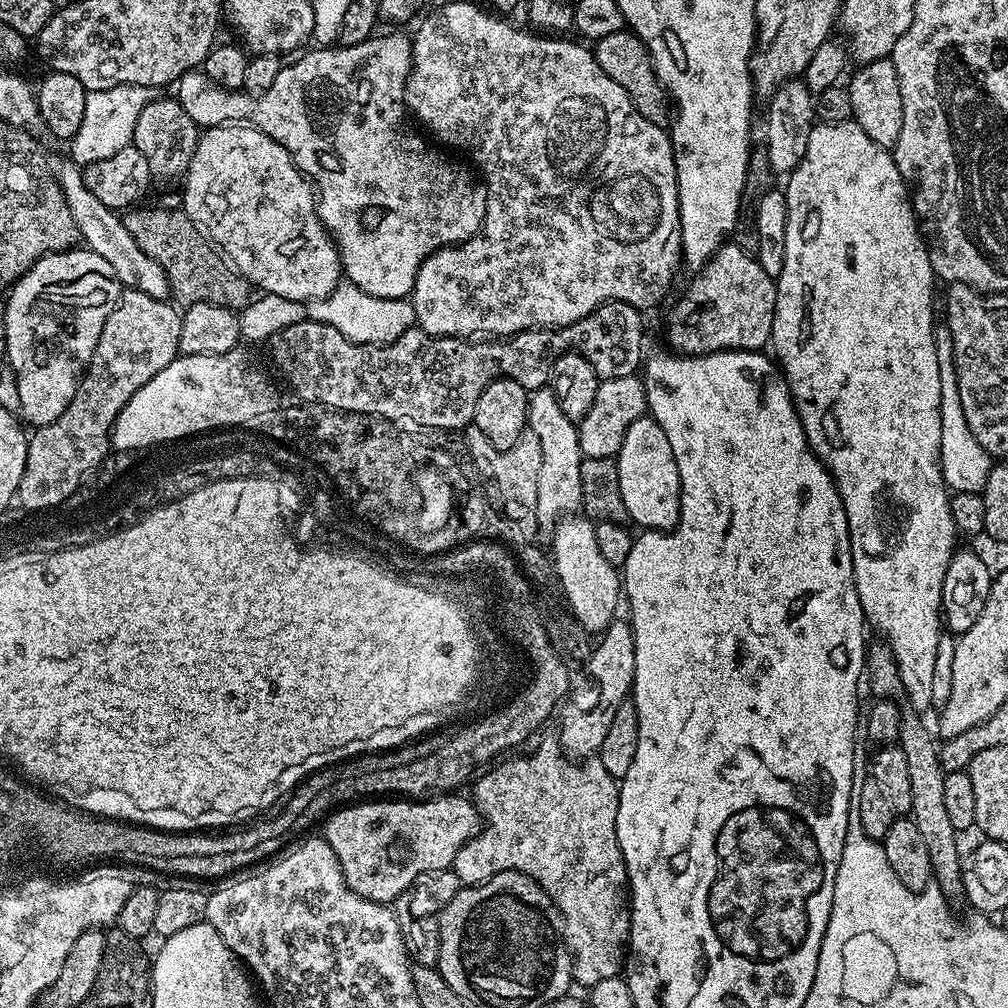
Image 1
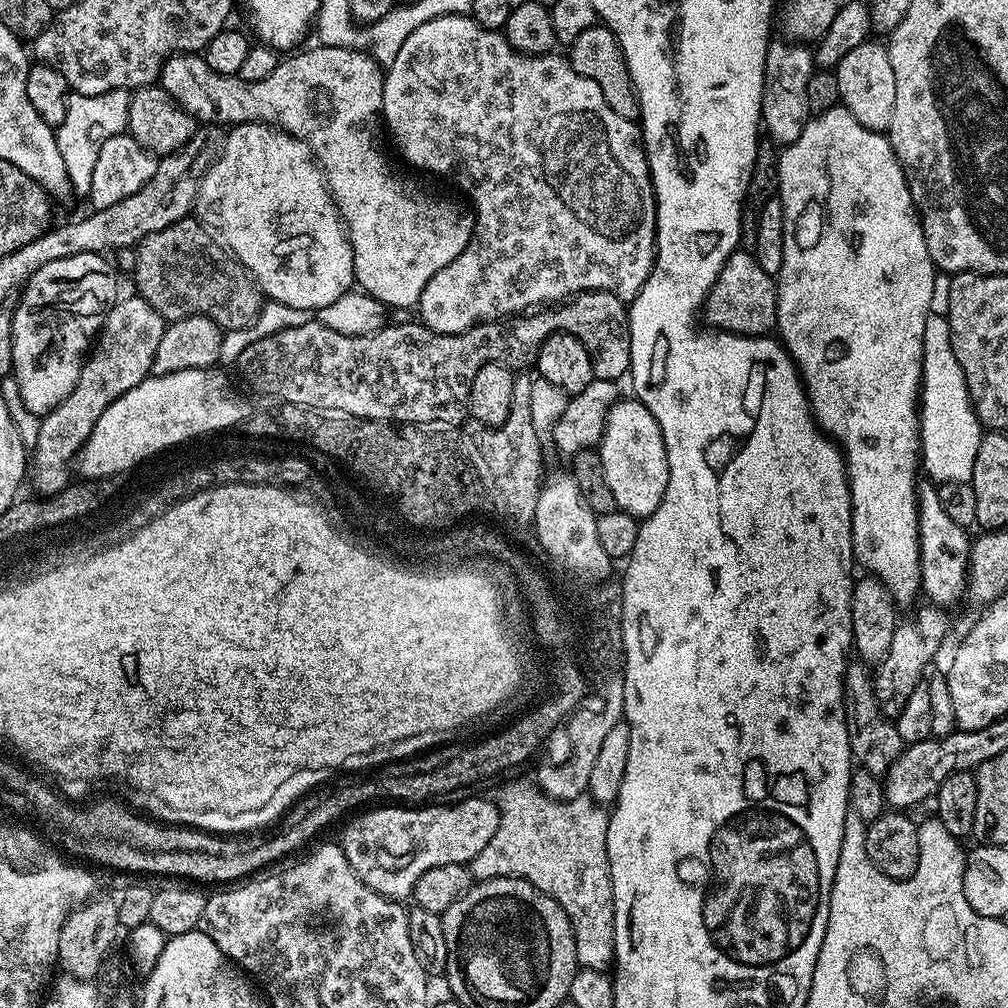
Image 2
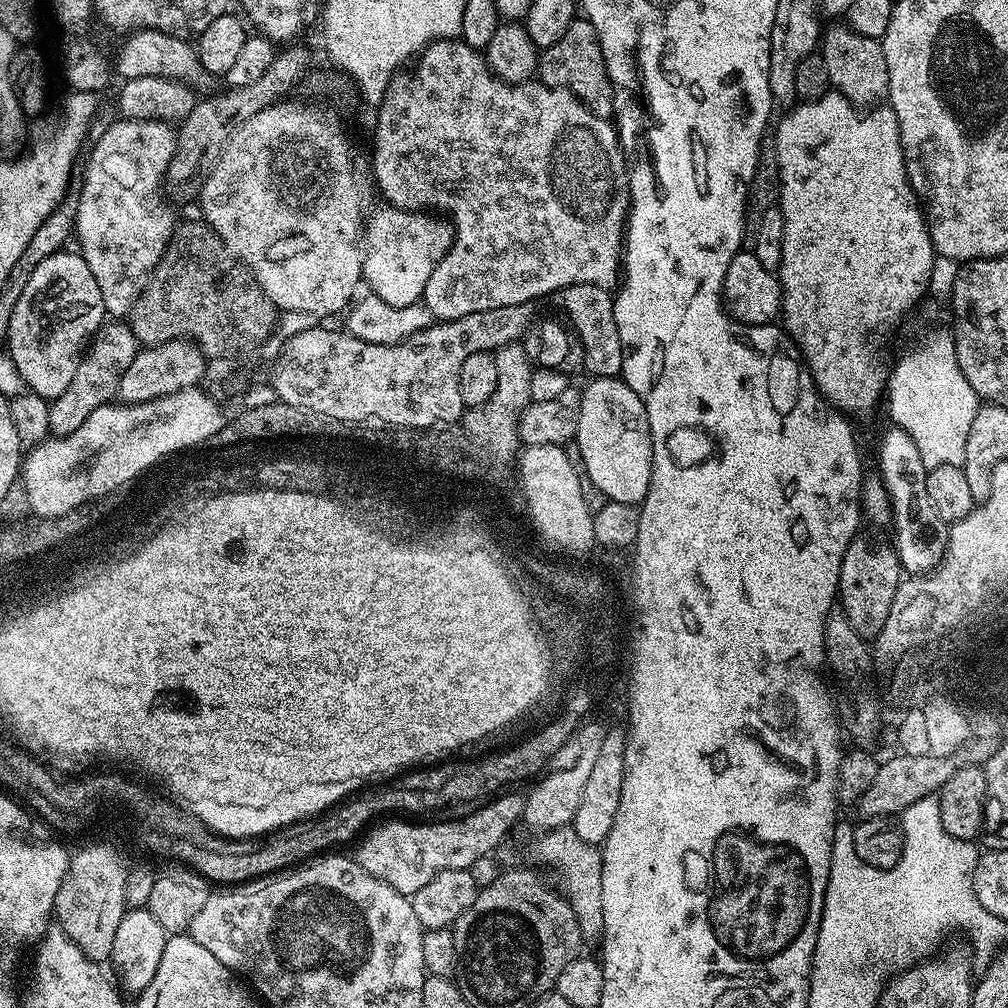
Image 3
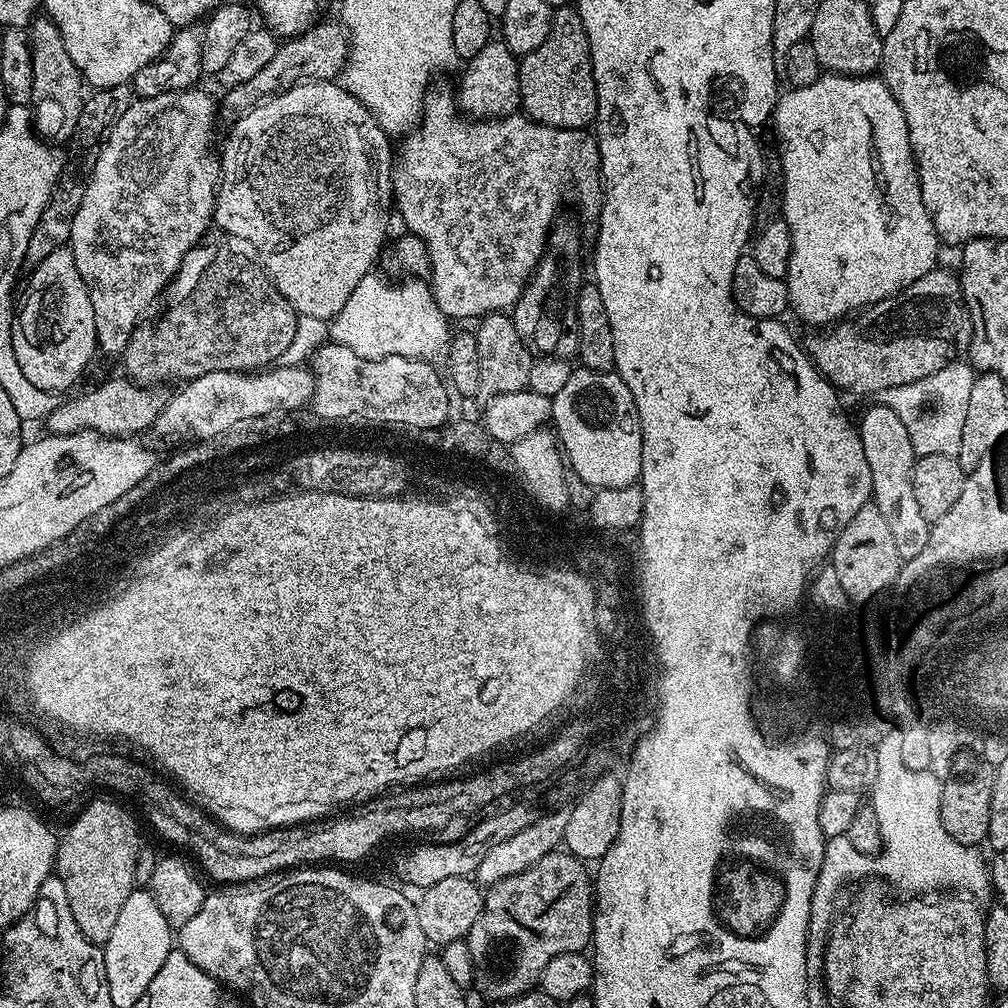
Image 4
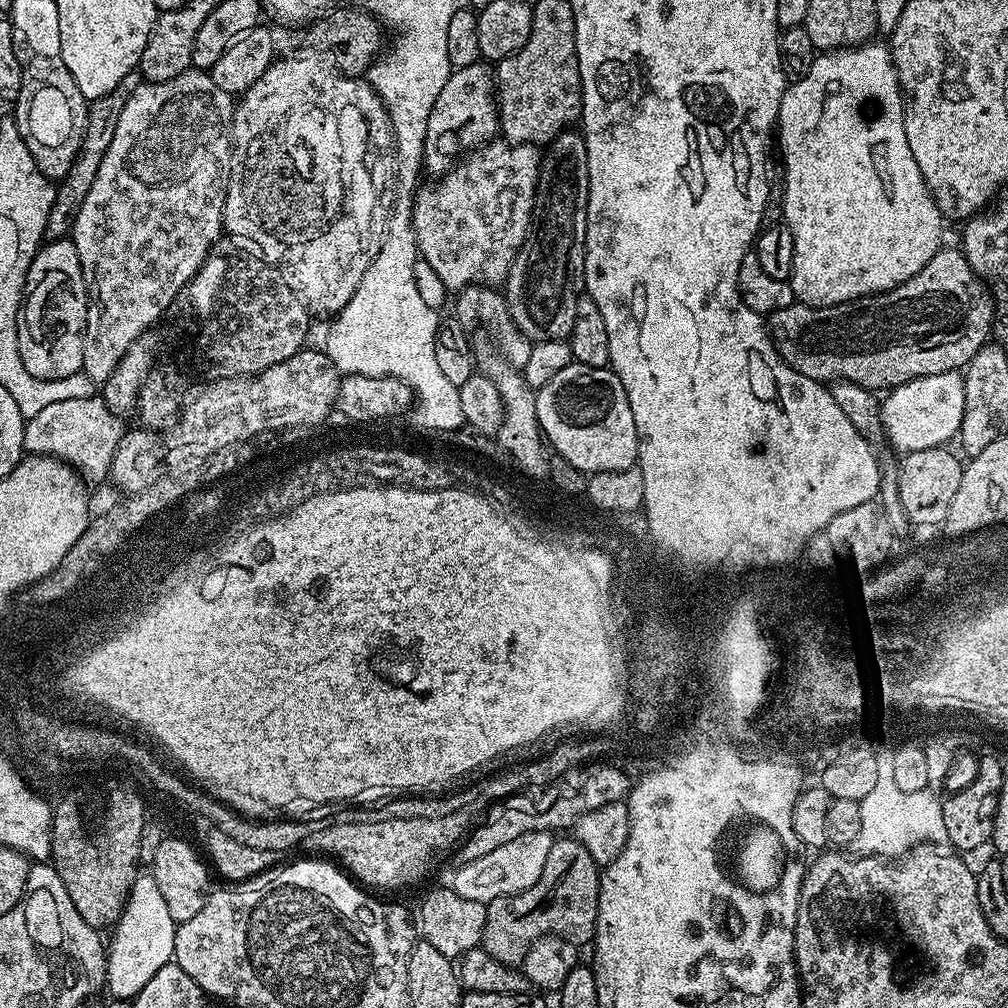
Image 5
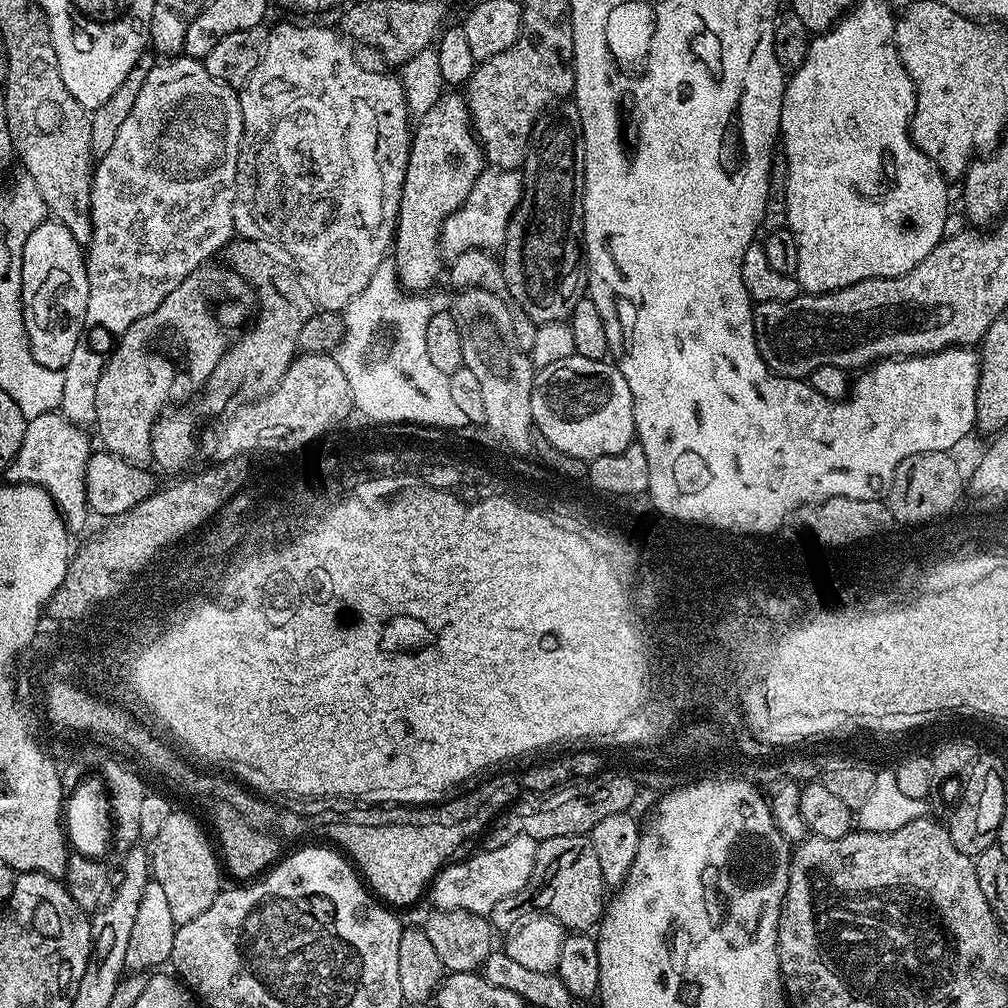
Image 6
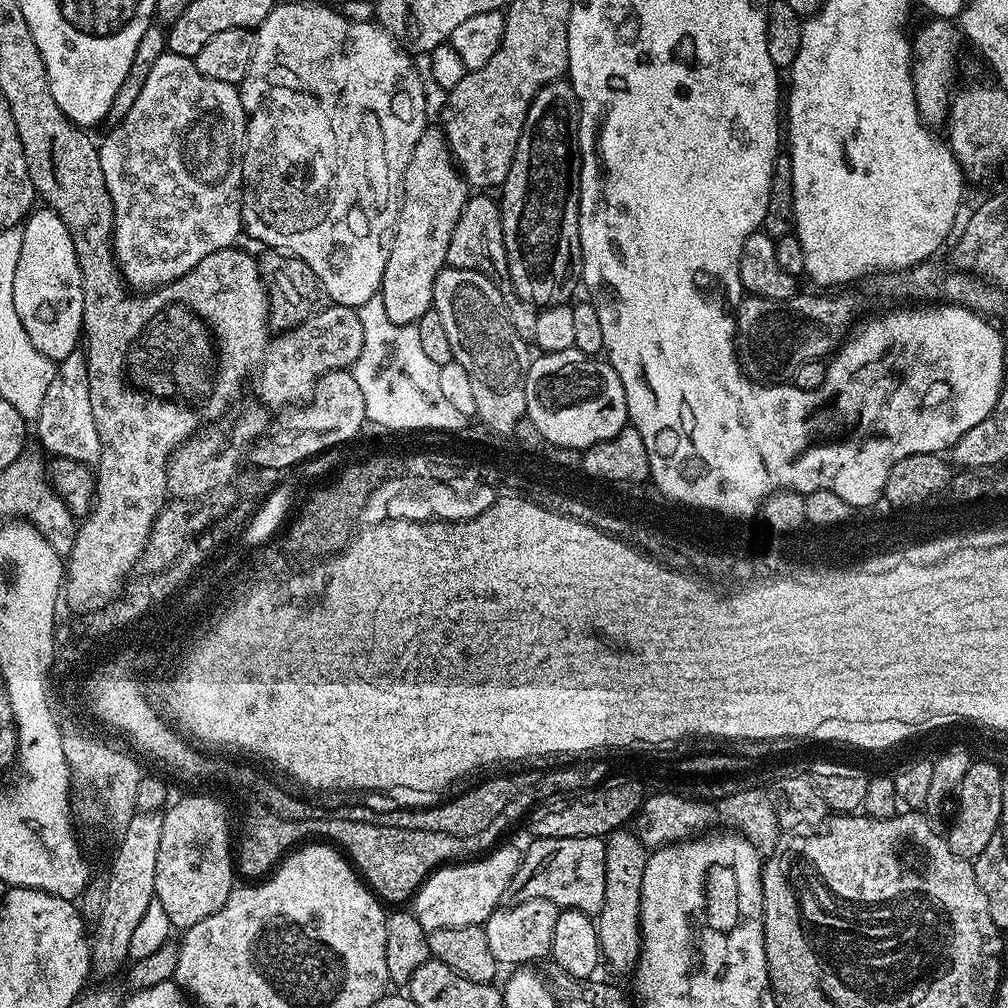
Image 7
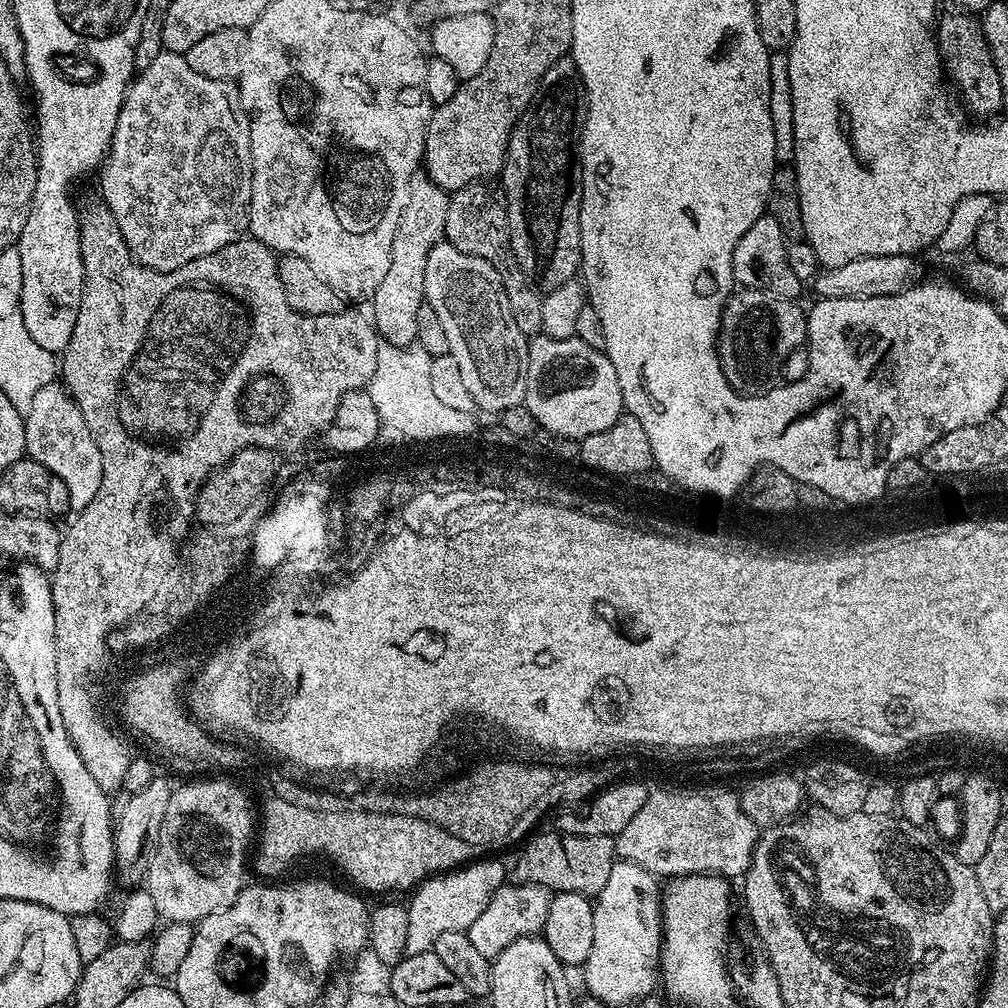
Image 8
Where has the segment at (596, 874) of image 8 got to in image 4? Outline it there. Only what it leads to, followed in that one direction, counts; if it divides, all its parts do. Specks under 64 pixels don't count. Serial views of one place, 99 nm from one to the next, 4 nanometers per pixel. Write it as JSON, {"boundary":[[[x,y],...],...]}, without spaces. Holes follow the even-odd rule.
{"boundary":[[[557,850],[526,871],[500,880],[484,892],[484,905],[470,926],[466,943],[474,969],[474,988],[486,999],[499,1002],[524,996],[539,985],[542,970],[546,970],[550,958],[567,952],[584,952],[591,945],[594,880],[589,869],[587,872],[584,868],[587,868],[585,861],[579,855]]]}

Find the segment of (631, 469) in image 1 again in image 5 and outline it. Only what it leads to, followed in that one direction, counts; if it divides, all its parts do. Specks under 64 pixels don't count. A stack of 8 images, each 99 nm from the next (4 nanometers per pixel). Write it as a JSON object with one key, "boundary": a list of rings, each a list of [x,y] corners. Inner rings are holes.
{"boundary":[[[572,363],[566,370],[558,370],[546,386],[535,389],[536,417],[540,431],[547,443],[556,451],[569,469],[591,474],[593,472],[617,472],[633,467],[640,455],[640,443],[634,426],[634,414],[630,414],[630,402],[622,382],[612,373],[611,367],[595,368]]]}

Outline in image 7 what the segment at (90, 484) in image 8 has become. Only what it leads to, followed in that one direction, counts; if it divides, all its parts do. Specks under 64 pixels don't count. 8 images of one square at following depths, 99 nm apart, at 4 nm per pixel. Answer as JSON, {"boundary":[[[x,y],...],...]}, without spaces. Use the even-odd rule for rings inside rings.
{"boundary":[[[77,350],[62,361],[59,361],[54,382],[46,390],[46,398],[42,400],[42,410],[34,421],[36,436],[40,439],[39,447],[53,457],[85,466],[92,466],[99,461],[100,443],[98,442],[98,426],[94,426],[94,410],[90,410],[90,382],[88,381],[88,362],[83,351]]]}

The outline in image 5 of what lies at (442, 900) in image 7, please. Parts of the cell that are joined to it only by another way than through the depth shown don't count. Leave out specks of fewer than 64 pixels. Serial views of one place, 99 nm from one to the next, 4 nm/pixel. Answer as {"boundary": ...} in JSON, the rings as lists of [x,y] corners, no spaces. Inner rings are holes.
{"boundary":[[[530,830],[530,834],[518,834],[518,838],[506,842],[506,846],[498,846],[498,850],[482,854],[482,858],[469,864],[460,864],[456,877],[450,881],[450,887],[462,898],[486,905],[491,900],[518,894],[534,886],[534,882],[542,878],[542,870],[546,867],[546,858],[552,849],[553,839],[553,833],[546,830]]]}

